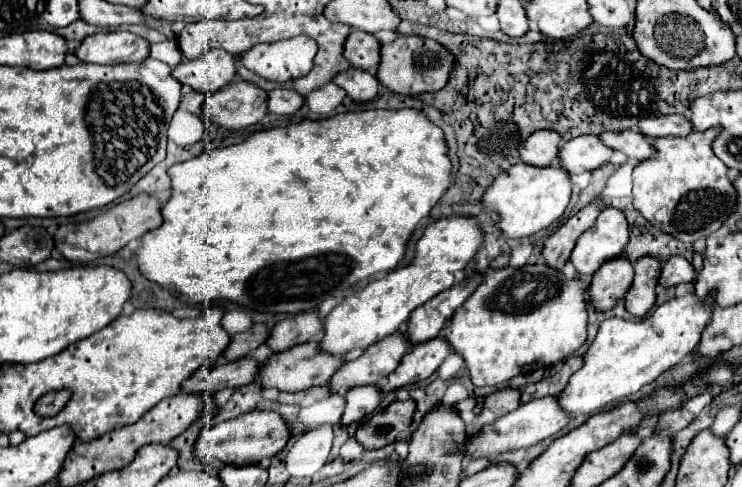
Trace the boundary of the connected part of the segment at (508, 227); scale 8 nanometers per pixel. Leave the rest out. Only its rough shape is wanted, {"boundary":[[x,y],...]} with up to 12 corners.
{"boundary":[[516,163],[484,205],[506,237],[554,223],[570,201],[560,165]]}

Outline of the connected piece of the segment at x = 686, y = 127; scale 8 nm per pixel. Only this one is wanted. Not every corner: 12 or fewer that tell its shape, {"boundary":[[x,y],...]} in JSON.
{"boundary":[[684,115],[642,119],[648,139],[686,137],[694,129]]}

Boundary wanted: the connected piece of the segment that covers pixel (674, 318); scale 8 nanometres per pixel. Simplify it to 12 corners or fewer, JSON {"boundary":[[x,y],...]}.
{"boundary":[[714,297],[604,319],[560,405],[594,415],[698,347]]}

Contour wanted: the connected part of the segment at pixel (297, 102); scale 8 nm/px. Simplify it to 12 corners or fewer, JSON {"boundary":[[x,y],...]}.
{"boundary":[[294,89],[268,93],[268,109],[276,115],[294,115],[304,97]]}

